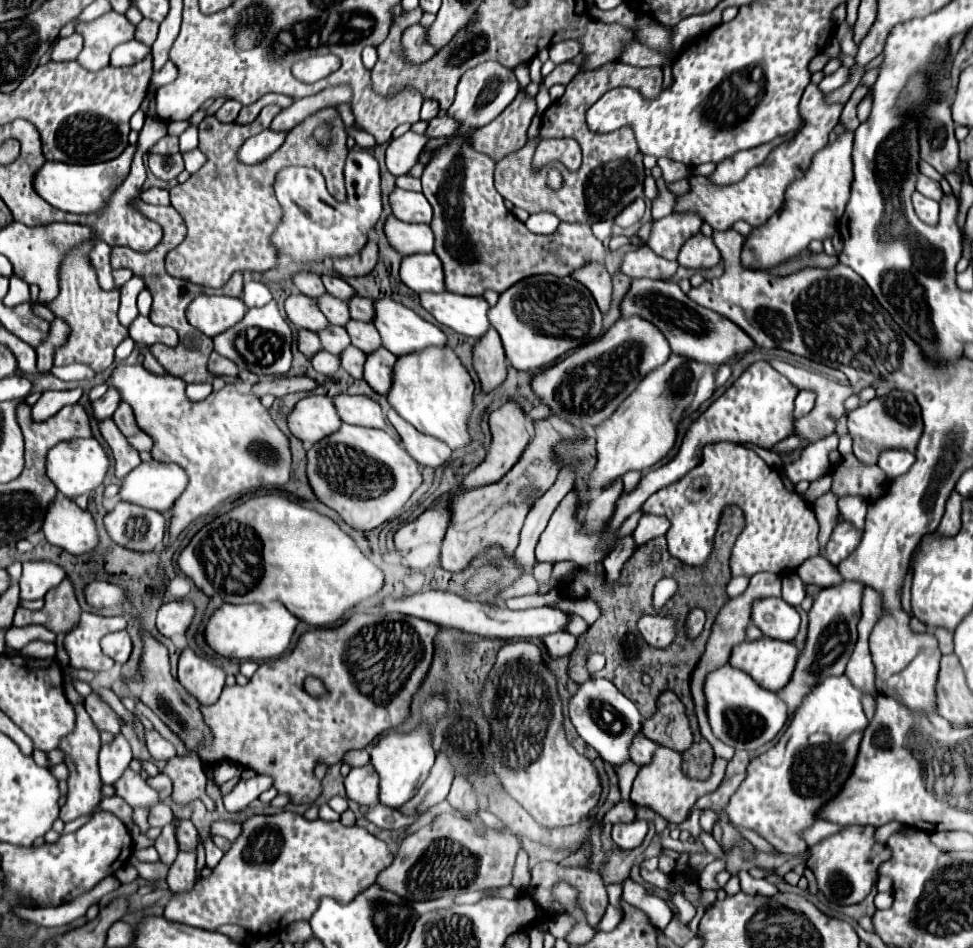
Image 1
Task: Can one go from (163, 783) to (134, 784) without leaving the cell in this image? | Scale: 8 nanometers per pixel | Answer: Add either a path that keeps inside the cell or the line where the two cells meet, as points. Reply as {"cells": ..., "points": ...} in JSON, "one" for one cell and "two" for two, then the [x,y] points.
{"cells":"two","points":[[145,778],[146,783],[148,783],[150,787],[153,787],[154,789],[156,789],[156,791],[159,791],[159,794],[161,794],[162,801]]}

